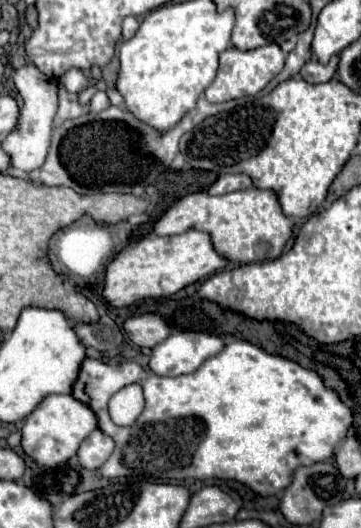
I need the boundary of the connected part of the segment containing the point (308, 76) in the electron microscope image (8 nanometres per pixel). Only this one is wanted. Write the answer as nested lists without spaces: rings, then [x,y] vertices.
[[[337,56],[331,58],[331,62],[327,62],[325,66],[319,64],[319,62],[315,62],[315,60],[311,60],[311,62],[307,62],[307,64],[301,68],[299,74],[301,74],[301,78],[303,78],[305,82],[309,82],[309,84],[329,82],[329,80],[335,76],[335,72],[337,72],[337,62],[339,62]]]

